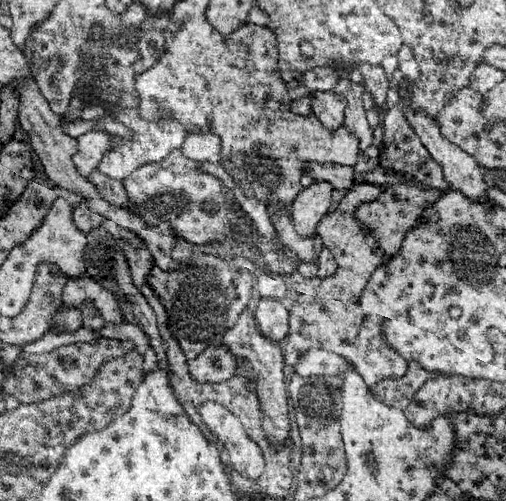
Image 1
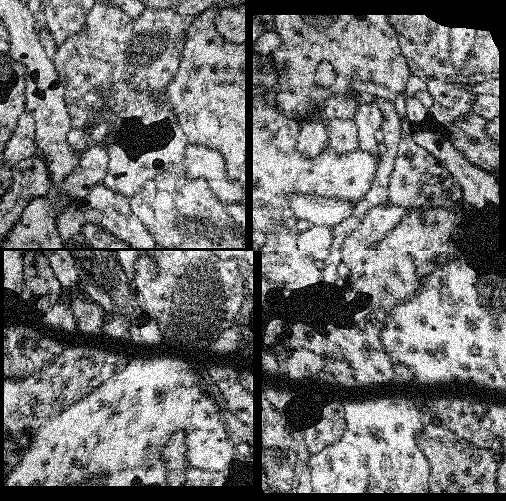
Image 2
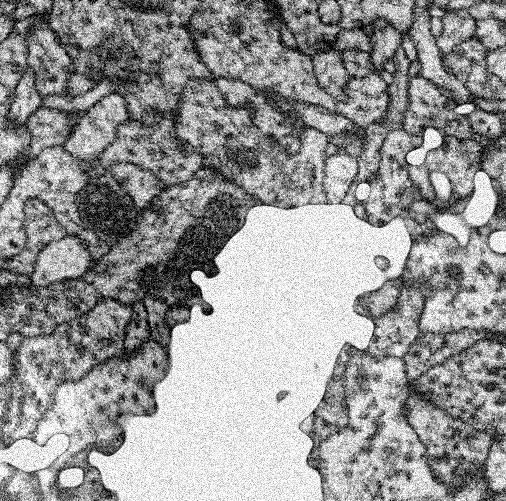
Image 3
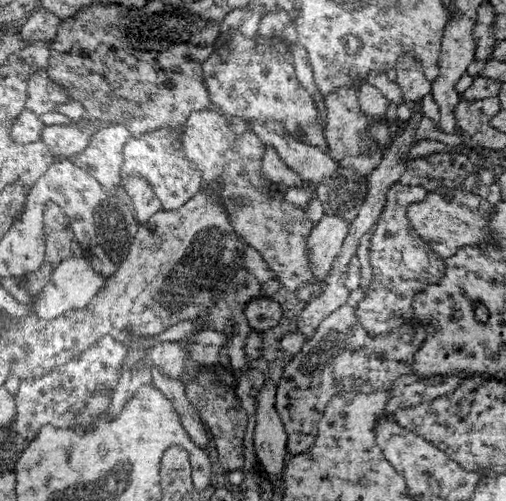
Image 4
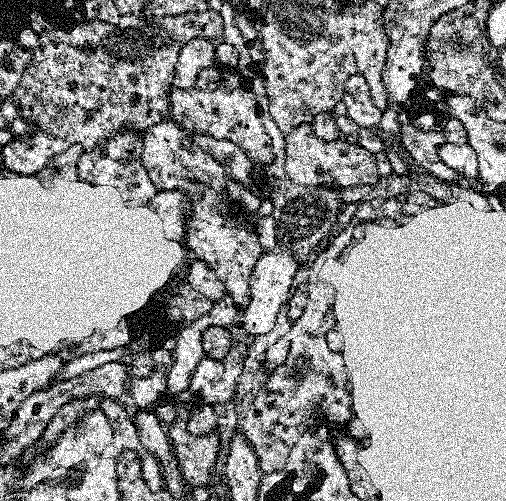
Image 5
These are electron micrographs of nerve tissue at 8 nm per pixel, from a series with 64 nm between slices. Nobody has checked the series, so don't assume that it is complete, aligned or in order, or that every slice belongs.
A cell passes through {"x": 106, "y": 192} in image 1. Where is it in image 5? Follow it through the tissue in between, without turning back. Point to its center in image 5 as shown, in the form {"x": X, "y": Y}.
{"x": 115, "y": 170}

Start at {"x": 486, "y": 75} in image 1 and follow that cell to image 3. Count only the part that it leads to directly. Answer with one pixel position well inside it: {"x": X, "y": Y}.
{"x": 492, "y": 34}

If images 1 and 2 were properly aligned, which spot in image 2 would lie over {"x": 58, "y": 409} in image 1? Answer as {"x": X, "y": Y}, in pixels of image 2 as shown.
{"x": 41, "y": 385}

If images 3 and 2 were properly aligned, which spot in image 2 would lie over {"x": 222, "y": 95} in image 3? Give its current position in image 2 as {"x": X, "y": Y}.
{"x": 188, "y": 159}

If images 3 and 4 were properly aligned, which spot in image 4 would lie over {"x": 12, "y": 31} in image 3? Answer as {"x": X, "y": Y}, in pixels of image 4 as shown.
{"x": 9, "y": 58}

